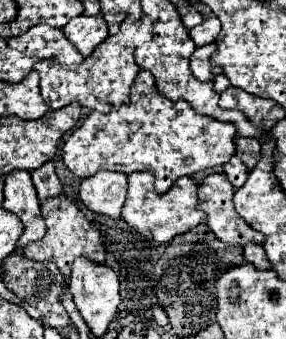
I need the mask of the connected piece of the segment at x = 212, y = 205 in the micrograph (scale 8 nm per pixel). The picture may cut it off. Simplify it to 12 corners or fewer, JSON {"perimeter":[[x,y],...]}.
{"perimeter":[[225,174],[199,186],[207,226],[227,244],[263,242],[233,208]]}

